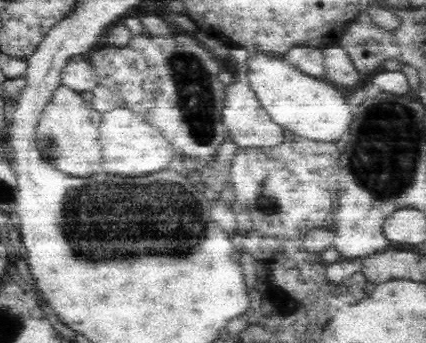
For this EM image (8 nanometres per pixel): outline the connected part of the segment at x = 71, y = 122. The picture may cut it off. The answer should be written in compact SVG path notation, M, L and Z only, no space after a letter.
M60 85L49 105L40 113L36 129L36 147L42 156L61 173L71 177L89 177L99 173L101 149L99 149L99 113L82 99L81 93Z

